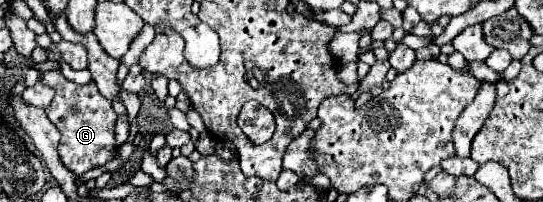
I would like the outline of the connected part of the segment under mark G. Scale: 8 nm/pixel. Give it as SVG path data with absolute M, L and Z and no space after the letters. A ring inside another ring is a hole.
M61 71L43 73L41 83L51 85L57 91L53 103L45 111L47 111L47 117L51 119L51 123L55 123L55 127L61 133L59 157L61 157L63 165L81 177L85 171L111 161L115 155L115 147L117 147L115 131L113 131L117 115L111 107L111 101L103 99L103 95L99 95L95 83L91 81L89 85L81 87L73 81L67 81L61 75Z

